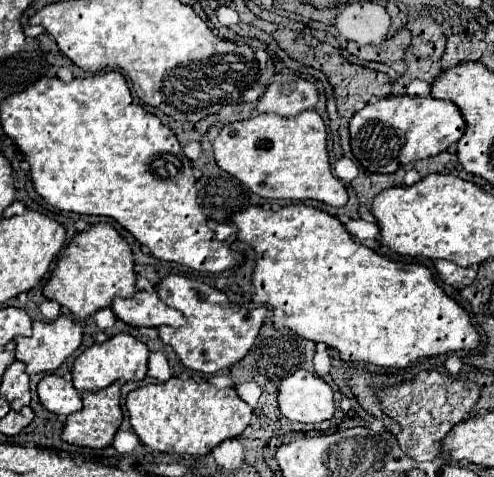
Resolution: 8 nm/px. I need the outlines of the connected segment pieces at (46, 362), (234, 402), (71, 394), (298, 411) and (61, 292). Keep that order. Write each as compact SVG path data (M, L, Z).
M66 316L52 322L34 322L32 336L14 338L16 358L26 364L26 372L56 370L80 344L82 328Z
M170 378L162 384L146 384L136 390L132 390L126 398L126 408L130 412L130 424L134 432L138 434L140 442L160 450L160 452L176 452L176 454L208 454L216 444L228 438L236 438L252 420L252 408L240 400L234 388L218 390L210 382L196 382L192 378L182 380L182 378Z
M48 374L38 382L38 398L42 406L54 414L68 416L82 408L80 392L56 374Z
M302 368L282 380L278 406L288 420L308 424L330 420L336 412L334 390L322 378Z
M96 224L76 234L62 250L56 268L44 286L44 296L60 302L60 306L78 320L88 320L96 310L110 306L114 298L132 298L136 290L134 258L128 242L112 224Z

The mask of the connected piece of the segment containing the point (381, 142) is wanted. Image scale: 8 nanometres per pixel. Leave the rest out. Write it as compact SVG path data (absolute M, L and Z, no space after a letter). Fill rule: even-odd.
M388 96L376 100L374 104L366 104L360 112L356 112L356 116L352 116L350 146L356 160L368 172L392 174L404 164L448 150L450 144L460 140L464 130L464 116L452 102L436 100L432 96Z

